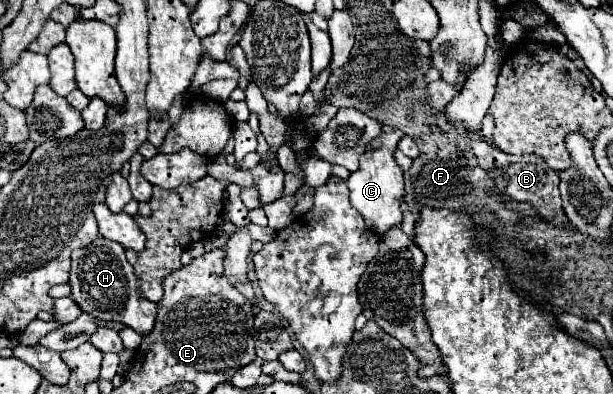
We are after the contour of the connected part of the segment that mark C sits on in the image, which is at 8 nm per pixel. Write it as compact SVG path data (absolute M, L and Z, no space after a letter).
M384 125L382 135L376 137L360 157L360 169L352 173L346 181L350 189L350 203L362 213L364 221L376 235L384 235L388 229L400 225L402 221L402 199L404 199L404 175L398 167L394 153L398 141L402 139L402 131Z

